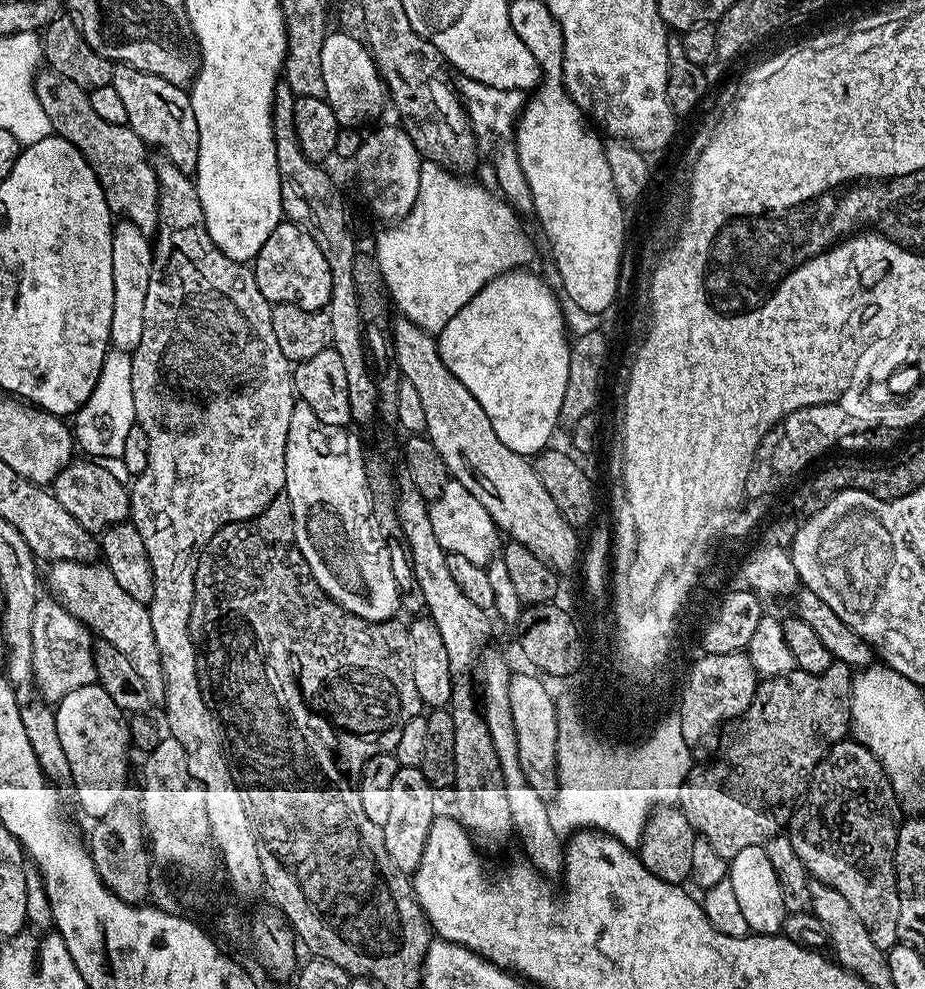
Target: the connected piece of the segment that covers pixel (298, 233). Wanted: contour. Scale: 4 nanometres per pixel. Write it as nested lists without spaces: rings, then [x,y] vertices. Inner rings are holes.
[[[282,222],[274,229],[270,238],[266,238],[266,246],[258,250],[254,271],[258,290],[262,290],[262,298],[266,298],[269,304],[293,304],[315,312],[327,309],[332,293],[330,266],[326,266],[326,257],[322,255],[322,250],[318,250],[318,242],[314,242],[314,238],[310,238],[310,234],[306,234],[306,230],[302,230],[296,224]]]

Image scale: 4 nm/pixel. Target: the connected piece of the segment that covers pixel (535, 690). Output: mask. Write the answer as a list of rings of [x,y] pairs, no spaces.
[[[520,672],[517,676],[515,673],[508,677],[512,725],[515,728],[518,762],[523,776],[538,798],[542,798],[548,804],[555,801],[559,784],[556,776],[556,702],[555,699],[552,700],[547,686],[543,684],[545,681],[539,675],[528,672]]]

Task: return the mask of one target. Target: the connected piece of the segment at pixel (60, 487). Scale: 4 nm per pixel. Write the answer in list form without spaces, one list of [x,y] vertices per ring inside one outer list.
[[[76,458],[57,474],[54,494],[58,502],[90,533],[99,534],[104,529],[123,524],[130,516],[130,492],[124,484],[103,463],[92,458]]]

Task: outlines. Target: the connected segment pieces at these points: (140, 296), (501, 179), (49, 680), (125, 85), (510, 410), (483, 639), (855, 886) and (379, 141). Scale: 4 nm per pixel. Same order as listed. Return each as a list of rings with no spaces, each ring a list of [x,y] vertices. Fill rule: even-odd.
[[[121,219],[112,229],[110,262],[114,278],[114,302],[110,322],[110,342],[115,349],[133,353],[142,342],[142,324],[146,318],[146,290],[152,281],[153,241],[134,222]]]
[[[477,80],[473,84],[464,84],[464,92],[459,95],[461,100],[465,96],[468,96],[468,100],[480,100],[480,104],[472,104],[472,115],[468,117],[476,139],[477,153],[494,168],[495,177],[498,178],[498,188],[503,199],[510,202],[517,213],[531,213],[530,186],[526,182],[526,174],[522,174],[522,166],[516,149],[516,121],[519,120],[520,114],[524,110],[526,100],[516,100],[516,108],[496,108],[496,104],[492,104],[494,86],[480,88],[481,84],[482,82]]]
[[[37,599],[34,606],[32,674],[40,698],[55,706],[62,698],[66,698],[70,694],[70,690],[78,690],[87,684],[97,683],[96,654],[93,633],[79,620],[74,619],[59,600],[44,599]]]
[[[117,63],[113,67],[111,83],[126,105],[127,125],[135,130],[138,138],[142,138],[148,146],[157,144],[164,151],[161,153],[167,160],[174,162],[178,170],[195,173],[200,121],[194,118],[191,95],[181,85],[166,82],[166,78],[158,78],[129,64]]]
[[[511,270],[493,277],[450,322],[446,322],[438,335],[438,343],[446,370],[450,370],[450,374],[454,374],[454,378],[458,378],[458,382],[478,398],[478,406],[486,410],[494,434],[498,434],[510,450],[519,456],[532,458],[551,445],[548,443],[560,424],[566,378],[570,378],[570,336],[557,293],[549,289],[535,271]]]
[[[407,474],[401,475],[398,480],[396,513],[402,526],[402,534],[408,543],[416,584],[422,586],[422,598],[427,615],[432,618],[442,634],[443,645],[446,646],[447,657],[450,658],[450,670],[453,674],[460,674],[475,662],[480,647],[487,642],[488,635],[492,632],[492,624],[488,621],[489,613],[474,606],[474,602],[467,600],[466,594],[458,590],[458,582],[454,582],[454,577],[450,574],[448,553],[442,546],[438,546],[438,538],[434,538],[428,504]]]
[[[845,738],[837,742],[818,762],[808,781],[808,790],[797,803],[786,829],[794,846],[794,854],[802,858],[802,866],[809,877],[838,890],[838,894],[850,902],[862,926],[866,926],[866,934],[874,938],[874,946],[885,950],[893,948],[900,939],[900,903],[896,885],[896,804],[896,792],[884,768],[877,762],[876,755],[855,738]]]
[[[403,127],[376,128],[365,135],[354,161],[356,180],[368,208],[384,222],[397,222],[414,206],[419,190],[419,172],[422,163],[420,151],[404,133]]]

